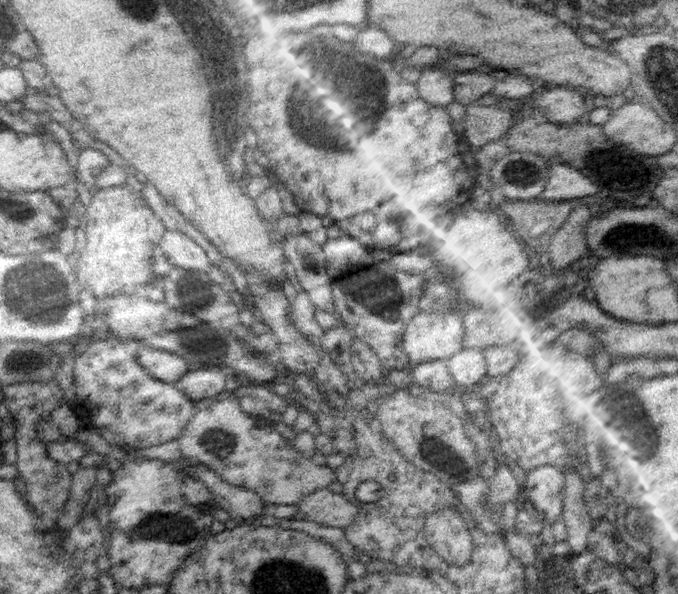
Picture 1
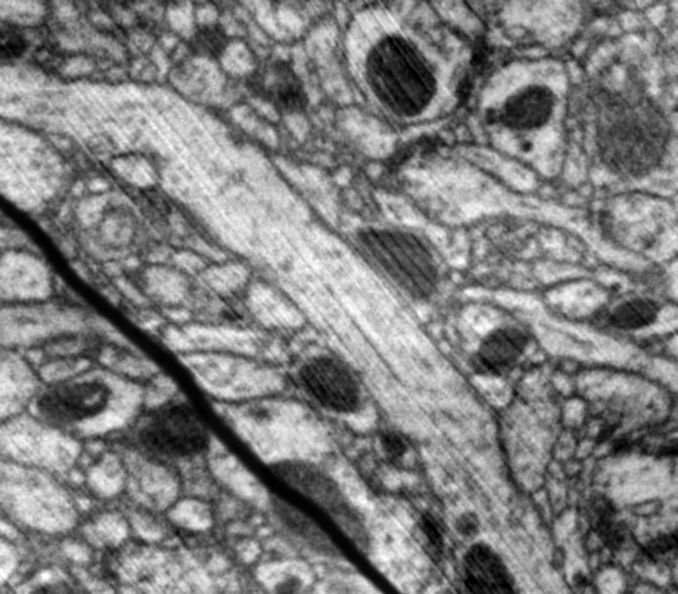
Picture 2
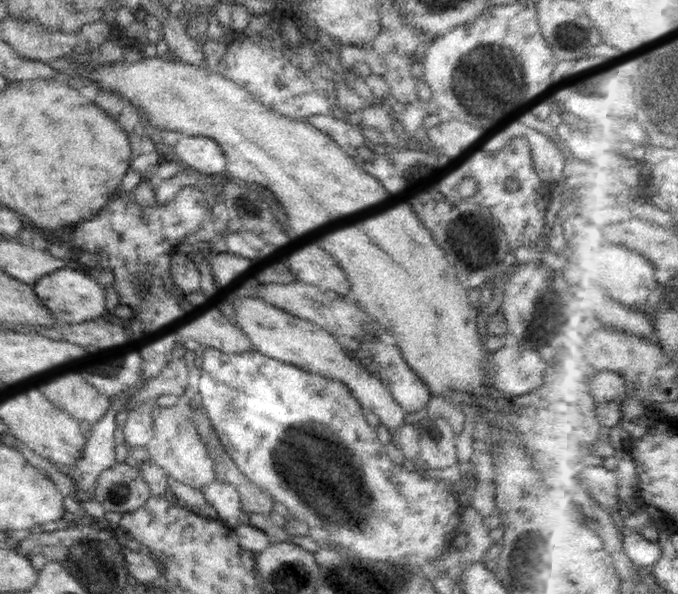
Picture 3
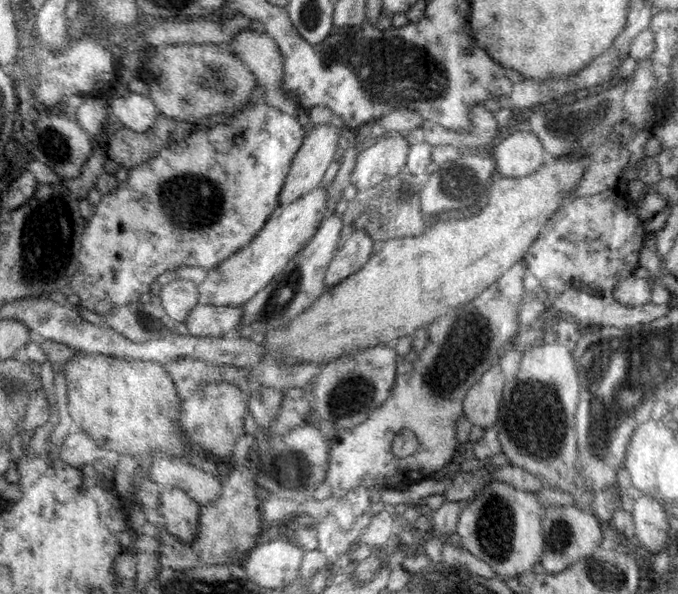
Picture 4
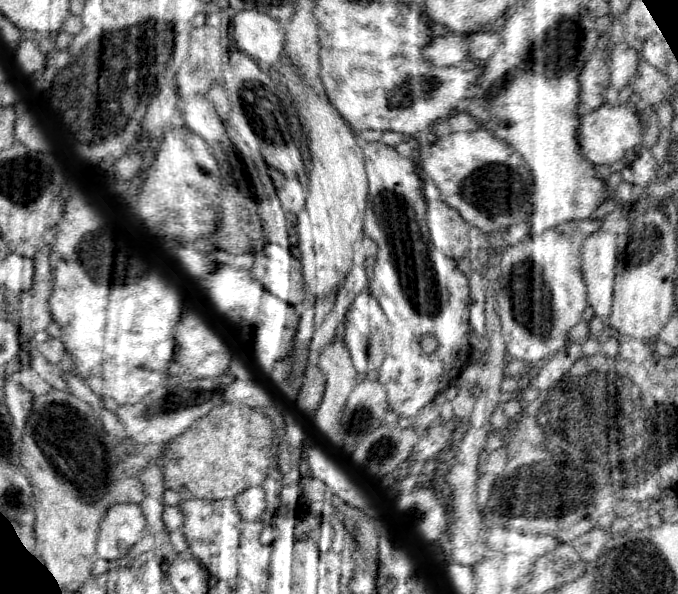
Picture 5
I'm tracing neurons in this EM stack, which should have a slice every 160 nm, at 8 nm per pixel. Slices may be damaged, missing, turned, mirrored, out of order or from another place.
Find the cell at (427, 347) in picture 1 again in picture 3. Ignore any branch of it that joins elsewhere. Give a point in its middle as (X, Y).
(312, 265)

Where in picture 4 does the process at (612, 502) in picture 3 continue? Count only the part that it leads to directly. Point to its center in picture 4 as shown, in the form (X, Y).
(77, 450)

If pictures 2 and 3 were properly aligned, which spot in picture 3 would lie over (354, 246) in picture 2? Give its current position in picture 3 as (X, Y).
(415, 219)

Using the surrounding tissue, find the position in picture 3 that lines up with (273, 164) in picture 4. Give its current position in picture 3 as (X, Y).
(243, 380)

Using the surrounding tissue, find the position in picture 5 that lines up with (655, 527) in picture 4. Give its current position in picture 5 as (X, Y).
(654, 166)

